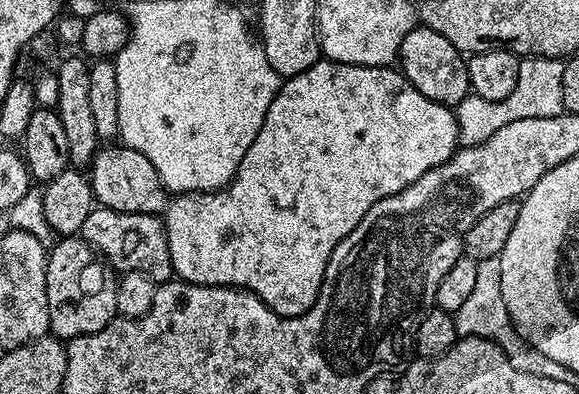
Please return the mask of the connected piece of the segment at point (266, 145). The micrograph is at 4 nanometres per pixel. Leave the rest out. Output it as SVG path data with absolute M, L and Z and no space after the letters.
M323 57L320 58L318 63L314 63L309 69L305 69L301 73L284 78L279 84L279 92L277 97L273 97L273 105L269 105L269 113L265 113L265 121L261 121L261 129L257 129L257 137L253 137L253 145L249 145L249 149L245 153L245 157L241 157L241 165L235 171L235 178L227 184L226 187L221 187L217 191L184 191L182 193L175 193L170 196L171 200L167 203L167 208L162 211L163 196L168 196L168 190L163 186L161 177L153 169L153 165L149 161L149 157L139 155L137 149L126 145L103 145L95 153L95 158L91 160L89 164L89 178L91 181L91 191L95 194L95 203L99 205L105 205L109 209L117 209L118 211L145 211L152 215L161 215L163 221L163 228L167 230L167 240L169 241L169 253L171 254L171 270L176 276L184 283L196 283L197 285L205 285L206 287L238 287L244 291L252 291L256 297L261 300L266 307L273 307L278 315L284 315L286 319L292 319L298 315L304 315L312 304L317 301L319 296L319 290L323 284L323 278L329 274L328 260L334 256L335 247L338 245L340 238L347 234L348 230L355 226L357 220L361 217L365 217L365 213L369 213L369 209L373 205L377 205L377 201L389 197L393 193L405 189L411 184L413 179L421 177L429 169L433 169L437 165L441 165L447 159L450 159L455 154L456 148L459 147L459 130L457 125L453 122L453 111L450 107L440 107L433 101L429 101L425 97L425 93L420 91L412 91L410 83L406 82L402 74L397 73L394 66L388 65L386 67L362 67L361 65L349 65L348 63L333 63L330 59Z

